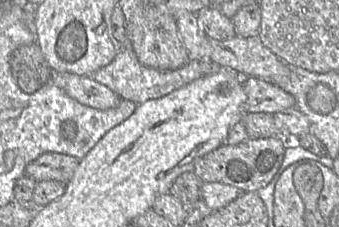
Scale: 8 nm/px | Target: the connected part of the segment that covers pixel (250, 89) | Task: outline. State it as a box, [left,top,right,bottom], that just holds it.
[242,77,296,114]

